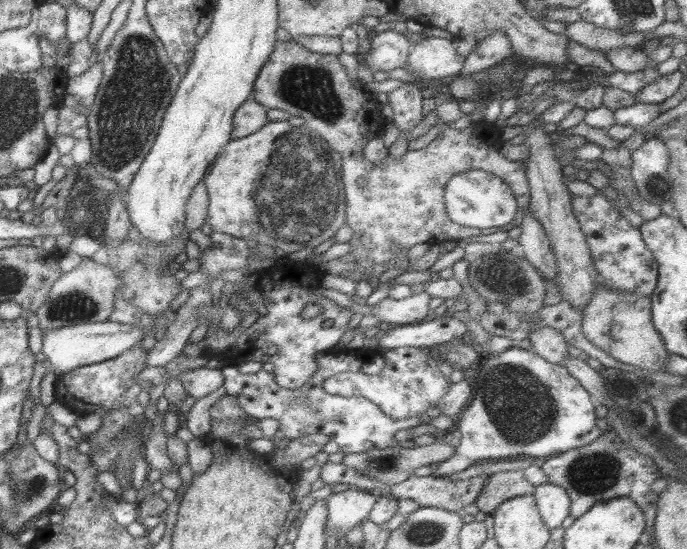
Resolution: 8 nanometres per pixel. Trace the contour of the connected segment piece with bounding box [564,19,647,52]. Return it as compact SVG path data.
M584 19L568 22L566 36L569 40L574 40L586 46L590 50L605 52L612 48L637 47L638 44L646 40L645 34L637 32L621 32L616 29L608 29L596 26L593 22L586 22Z

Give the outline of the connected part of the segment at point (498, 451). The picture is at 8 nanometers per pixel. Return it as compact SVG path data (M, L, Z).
M515 343L508 350L504 351L500 355L487 355L482 358L482 362L479 367L474 370L472 373L473 385L474 385L474 399L470 402L470 406L462 411L460 415L460 421L458 422L458 431L462 436L460 444L456 447L455 454L452 455L448 460L441 462L440 465L436 468L436 471L433 472L433 475L436 476L445 476L450 475L454 472L460 472L472 466L476 460L492 460L497 459L510 459L513 458L526 458L538 457L538 456L554 456L559 455L560 453L566 452L567 450L572 450L574 447L580 448L581 446L590 444L594 442L604 431L600 430L596 426L596 419L598 416L594 411L596 404L590 400L591 394L574 378L569 370L566 370L564 365L557 365L552 362L548 362L545 358L538 356L532 350L524 350L517 346Z

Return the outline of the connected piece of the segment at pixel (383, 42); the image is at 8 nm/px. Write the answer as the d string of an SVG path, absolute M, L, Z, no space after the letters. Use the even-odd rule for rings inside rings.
M386 30L380 34L373 33L370 37L371 48L368 54L359 53L359 61L368 68L391 73L392 70L403 68L408 64L412 43L404 34L395 30Z

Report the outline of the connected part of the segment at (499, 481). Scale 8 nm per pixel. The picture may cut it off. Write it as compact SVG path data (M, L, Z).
M494 468L480 493L475 500L476 508L480 512L490 514L497 506L509 498L534 494L535 486L528 482L523 470L503 470Z

